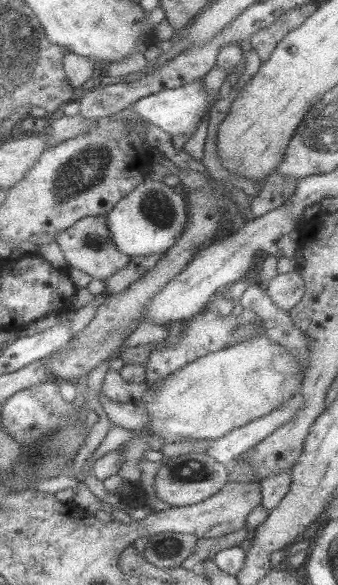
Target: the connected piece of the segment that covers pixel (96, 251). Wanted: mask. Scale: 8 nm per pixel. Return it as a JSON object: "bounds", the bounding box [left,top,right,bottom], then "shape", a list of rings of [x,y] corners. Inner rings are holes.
{"bounds":[57,215,132,280],"shape":[[[109,215],[90,216],[82,219],[71,229],[66,229],[57,238],[68,258],[71,268],[81,270],[89,274],[92,279],[106,280],[118,271],[124,269],[128,263],[132,263],[132,257],[123,253],[120,247],[113,241],[114,233],[110,226]]]}

